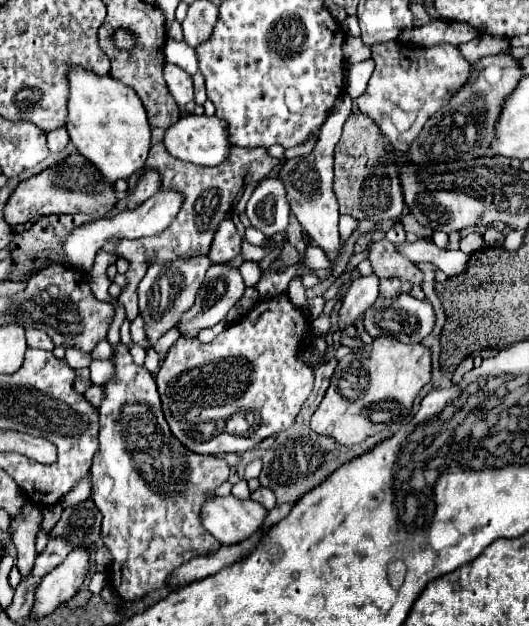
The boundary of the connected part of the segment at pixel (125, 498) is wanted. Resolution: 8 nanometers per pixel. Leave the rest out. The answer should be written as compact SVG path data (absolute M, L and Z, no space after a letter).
M117 345L113 349L113 361L117 367L115 377L105 385L105 401L99 407L99 451L91 467L91 499L103 515L101 539L109 549L113 561L107 569L109 585L125 599L133 601L161 589L175 569L189 563L195 557L215 553L221 543L211 537L201 525L201 507L213 499L215 489L227 481L229 467L223 459L213 455L199 455L189 451L169 429L165 421L161 399L153 375L137 367L127 347Z

